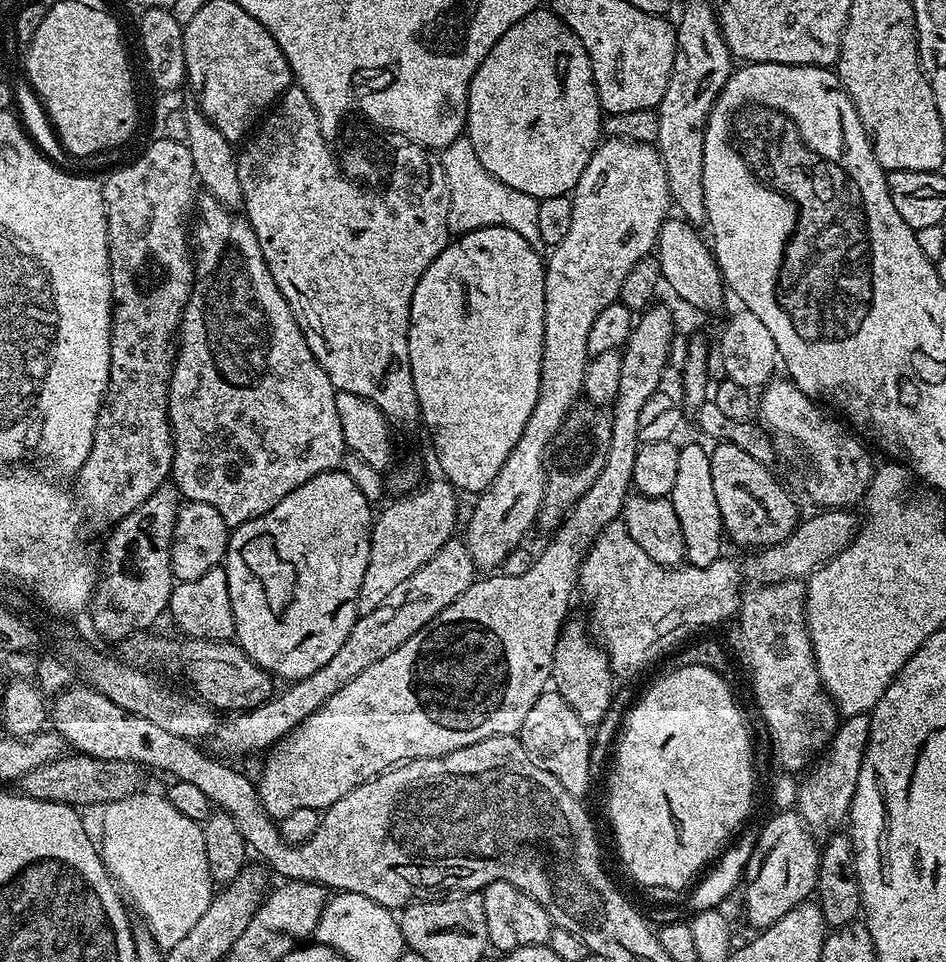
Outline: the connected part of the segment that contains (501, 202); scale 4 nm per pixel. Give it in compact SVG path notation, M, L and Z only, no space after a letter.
M467 135L459 136L450 146L442 149L438 162L446 174L446 186L450 194L450 210L448 211L448 231L452 234L473 232L479 228L509 228L514 234L522 234L526 242L537 250L545 247L542 234L538 231L538 206L540 201L530 194L522 194L522 190L514 190L514 186L506 186L482 162L478 162L478 154L474 154L474 146Z

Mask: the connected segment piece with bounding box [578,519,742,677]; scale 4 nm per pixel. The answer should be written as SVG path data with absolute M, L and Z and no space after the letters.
M623 519L615 520L602 534L598 534L590 550L584 553L578 581L579 595L584 595L588 603L588 620L591 635L604 649L608 663L615 675L632 676L648 660L655 644L660 644L671 632L679 628L704 628L707 624L720 624L737 615L740 611L742 587L740 588L740 568L732 560L721 558L710 562L705 568L677 566L667 568L654 558L650 558L630 538Z

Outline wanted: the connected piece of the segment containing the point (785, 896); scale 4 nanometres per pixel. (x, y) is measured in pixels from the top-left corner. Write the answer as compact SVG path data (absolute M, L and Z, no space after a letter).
M780 810L759 829L757 845L754 846L753 856L743 874L744 916L753 924L753 929L763 930L778 922L782 914L790 914L794 906L805 903L815 893L818 866L820 865L821 845L817 843L811 832L804 826L799 812L795 810Z

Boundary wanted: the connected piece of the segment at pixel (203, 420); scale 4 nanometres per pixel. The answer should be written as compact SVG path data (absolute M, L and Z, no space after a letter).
M211 195L199 197L198 207L194 212L194 221L190 228L190 251L192 254L192 292L184 307L180 319L176 360L172 364L172 377L168 380L168 421L172 427L172 444L176 447L172 459L171 483L176 485L181 497L188 502L206 502L222 514L229 526L245 524L278 506L286 494L298 490L302 482L310 482L323 472L335 472L346 451L342 422L338 422L338 406L336 394L338 389L330 382L326 370L314 358L282 290L278 290L278 282L270 274L266 266L266 258L262 254L262 246L258 246L258 238L250 226L248 217L237 214L225 204L219 204Z

